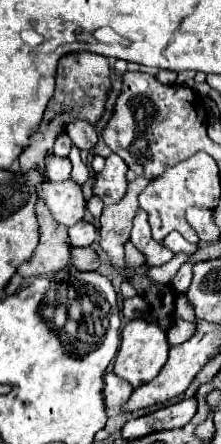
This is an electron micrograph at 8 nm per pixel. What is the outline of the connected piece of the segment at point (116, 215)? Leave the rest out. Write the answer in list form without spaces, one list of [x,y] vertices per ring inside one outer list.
[[[140,175],[130,183],[130,191],[126,191],[126,199],[116,203],[114,207],[104,207],[100,215],[100,245],[108,253],[110,261],[122,269],[124,267],[124,243],[130,239],[130,231],[134,225],[134,217],[138,213],[138,193],[152,179]]]

